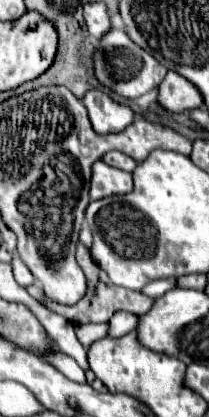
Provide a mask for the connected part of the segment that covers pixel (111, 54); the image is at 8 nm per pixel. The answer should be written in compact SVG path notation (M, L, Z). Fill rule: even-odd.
M114 28L102 38L100 50L94 56L94 66L96 66L96 76L100 84L124 98L138 98L146 94L154 86L158 86L168 72L156 58L152 58L146 50L136 46L124 32Z

